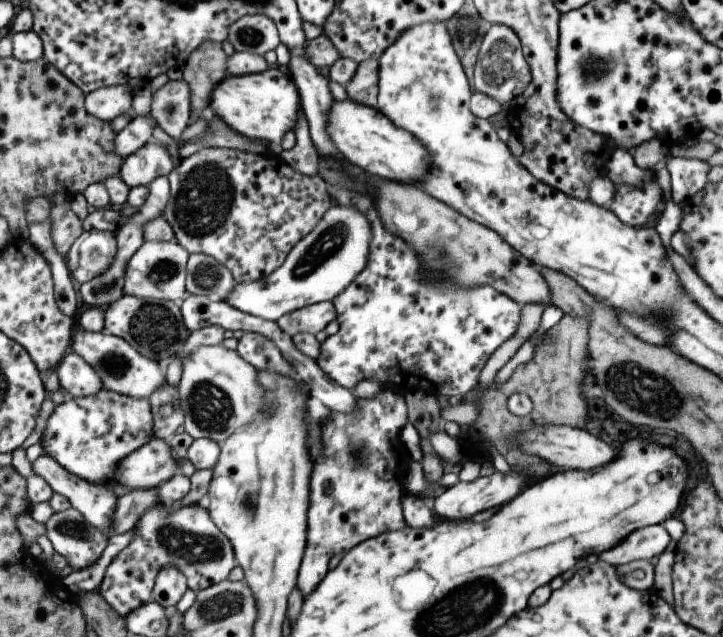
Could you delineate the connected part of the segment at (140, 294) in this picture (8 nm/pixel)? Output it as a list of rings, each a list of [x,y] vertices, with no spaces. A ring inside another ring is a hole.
[[[143,241],[125,262],[121,290],[123,295],[143,300],[171,301],[184,295],[188,252],[177,242]]]

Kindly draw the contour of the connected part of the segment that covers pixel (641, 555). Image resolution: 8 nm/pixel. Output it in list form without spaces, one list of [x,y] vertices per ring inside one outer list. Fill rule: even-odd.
[[[661,523],[647,526],[641,530],[635,530],[613,548],[601,552],[596,559],[614,567],[635,560],[649,560],[653,556],[658,557],[669,544],[669,540],[670,536]]]

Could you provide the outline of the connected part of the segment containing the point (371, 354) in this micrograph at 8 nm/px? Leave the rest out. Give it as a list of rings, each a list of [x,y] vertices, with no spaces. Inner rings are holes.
[[[333,186],[331,203],[355,206],[357,212],[365,214],[371,226],[371,240],[365,268],[332,300],[338,329],[320,344],[315,364],[327,378],[350,391],[357,382],[373,378],[381,384],[382,390],[402,397],[407,392],[422,390],[435,397],[466,398],[470,390],[482,381],[479,372],[487,358],[517,330],[521,307],[491,286],[435,286],[433,282],[421,278],[415,250],[407,242],[397,238],[397,235],[385,230],[369,194],[355,192],[353,188]]]

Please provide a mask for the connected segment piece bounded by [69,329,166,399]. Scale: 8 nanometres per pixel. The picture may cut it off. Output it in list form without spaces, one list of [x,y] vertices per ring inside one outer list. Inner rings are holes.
[[[79,329],[71,336],[69,346],[69,350],[73,354],[81,356],[91,368],[94,368],[95,374],[99,376],[101,386],[106,391],[131,398],[148,399],[149,394],[153,394],[166,382],[158,362],[141,356],[140,352],[133,350],[127,342],[123,342],[119,337],[106,335],[101,331],[89,332]]]

